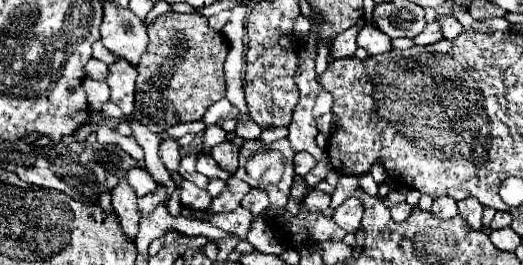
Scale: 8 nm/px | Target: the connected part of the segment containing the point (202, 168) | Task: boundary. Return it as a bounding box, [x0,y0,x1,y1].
[197,154,231,180]

